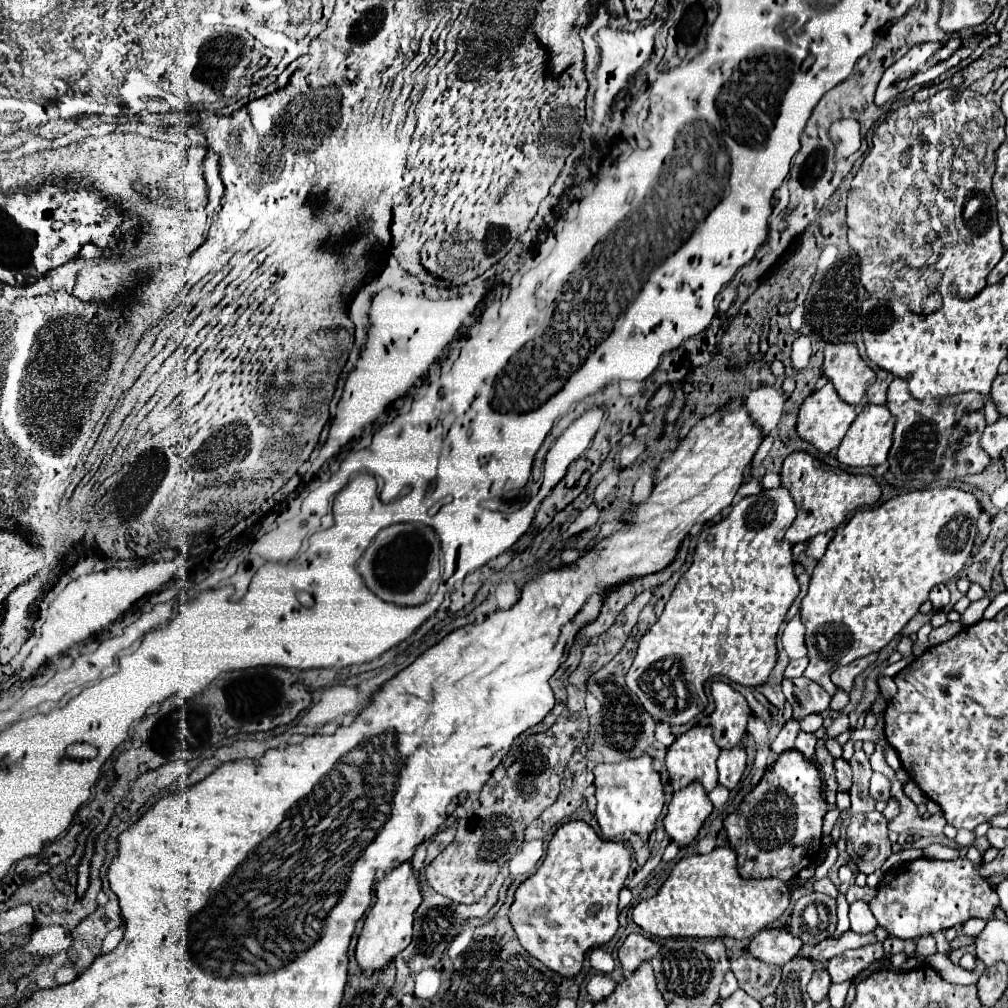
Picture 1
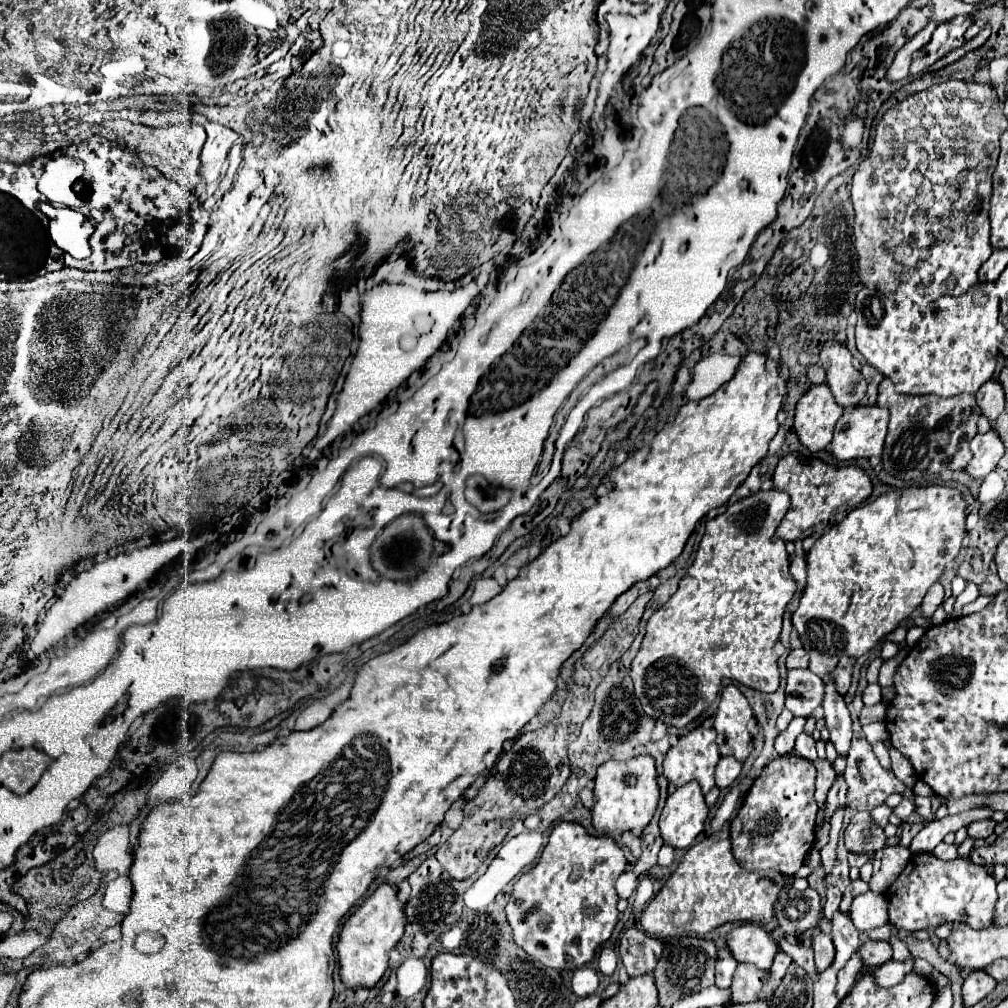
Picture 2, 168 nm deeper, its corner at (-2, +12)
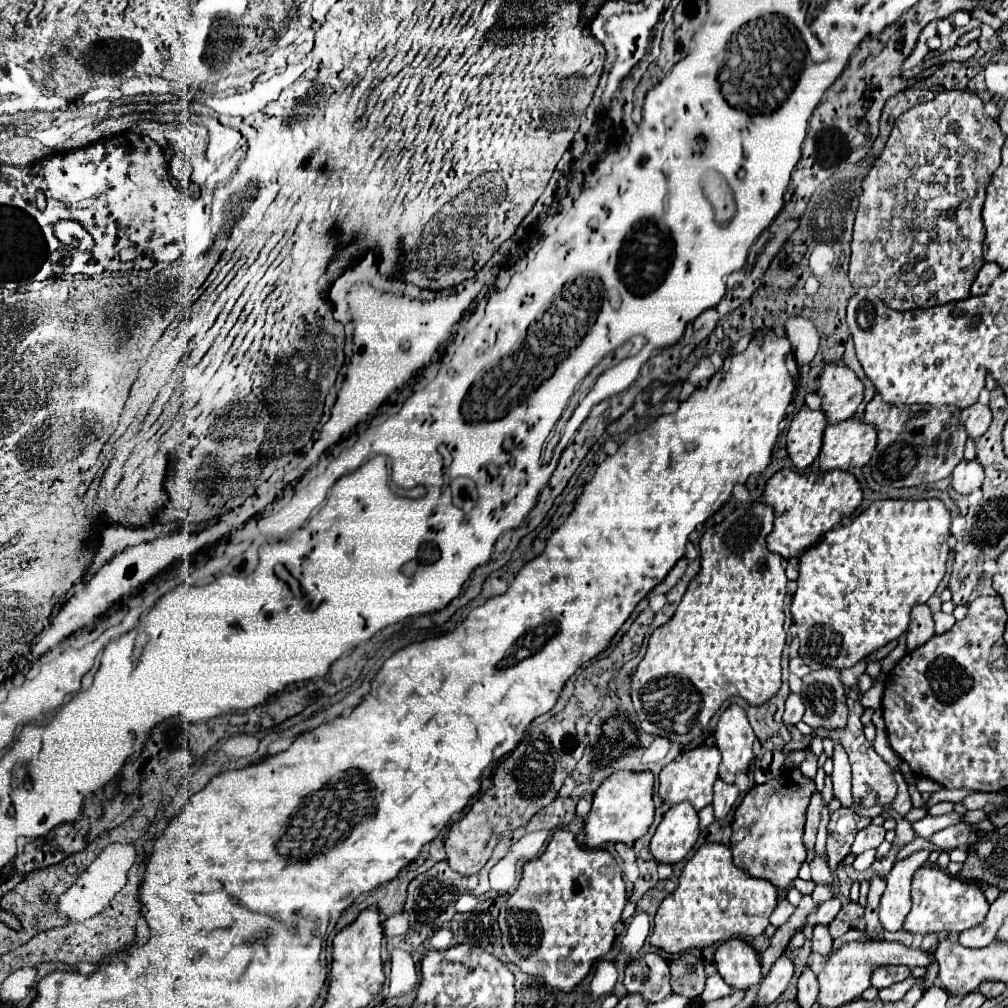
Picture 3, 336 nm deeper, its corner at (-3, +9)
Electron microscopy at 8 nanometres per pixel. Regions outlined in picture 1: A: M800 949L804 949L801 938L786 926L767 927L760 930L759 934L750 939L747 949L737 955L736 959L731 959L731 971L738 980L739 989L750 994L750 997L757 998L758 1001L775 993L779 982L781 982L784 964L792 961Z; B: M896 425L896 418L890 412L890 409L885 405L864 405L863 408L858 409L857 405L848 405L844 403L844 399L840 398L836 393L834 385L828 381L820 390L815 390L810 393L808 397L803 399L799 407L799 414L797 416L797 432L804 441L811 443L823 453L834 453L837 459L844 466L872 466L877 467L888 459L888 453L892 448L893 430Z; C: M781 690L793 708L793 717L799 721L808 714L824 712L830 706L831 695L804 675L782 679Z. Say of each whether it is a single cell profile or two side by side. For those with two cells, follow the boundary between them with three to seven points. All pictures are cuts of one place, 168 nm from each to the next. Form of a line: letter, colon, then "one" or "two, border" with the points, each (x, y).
A: two, border (747, 948), (753, 956), (768, 964), (778, 964), (782, 967)
B: two, border (859, 409), (847, 431), (835, 452)
C: one

